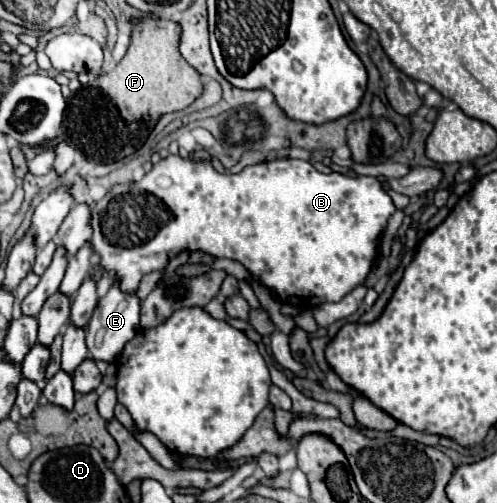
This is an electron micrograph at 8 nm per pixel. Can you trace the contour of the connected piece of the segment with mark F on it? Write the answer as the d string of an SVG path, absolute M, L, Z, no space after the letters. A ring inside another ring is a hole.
M153 17L133 19L131 45L129 45L125 57L113 69L109 69L107 73L103 73L101 77L97 77L93 81L95 87L99 87L101 91L77 91L67 99L67 109L65 109L67 143L75 149L81 149L93 161L113 163L113 161L119 161L119 159L135 153L137 147L141 147L141 143L147 139L149 131L155 127L155 123L161 115L179 111L179 109L185 109L187 105L191 105L203 93L203 85L199 81L199 73L191 65L187 65L185 59L179 55L177 45L179 45L179 25L175 21L153 19Z

